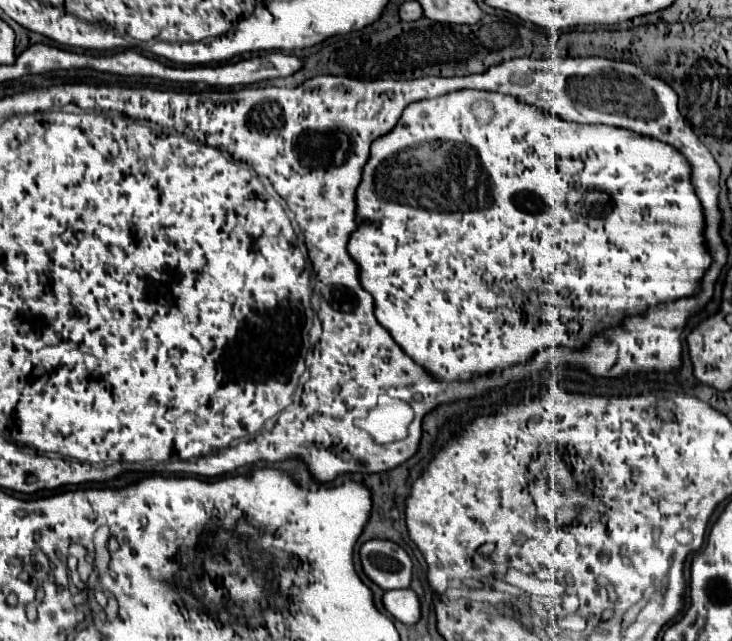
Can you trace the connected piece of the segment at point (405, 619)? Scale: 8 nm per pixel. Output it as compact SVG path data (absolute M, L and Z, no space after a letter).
M412 589L386 591L382 603L384 609L404 625L414 625L420 619L420 601Z

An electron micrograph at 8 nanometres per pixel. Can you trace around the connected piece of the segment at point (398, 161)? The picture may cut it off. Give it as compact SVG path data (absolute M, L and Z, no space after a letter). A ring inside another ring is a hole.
M464 89L436 99L412 103L400 117L398 125L386 137L380 137L372 143L370 161L364 167L362 183L356 191L356 203L358 219L362 219L362 223L350 237L348 253L360 267L362 287L374 297L376 319L390 331L392 339L414 361L418 361L418 365L426 367L442 381L466 381L476 373L502 371L508 365L530 359L536 351L552 343L582 345L586 343L590 329L594 331L596 325L596 328L603 328L602 323L606 323L609 317L603 316L604 311L616 313L625 309L628 315L641 315L656 303L694 295L700 291L698 285L702 275L710 267L710 255L702 237L704 215L690 183L690 165L676 149L618 127L560 121L550 113L542 113L540 109L500 93ZM480 99L490 101L494 109L490 123L480 123L472 113L472 105ZM622 229L626 229L626 243L620 239ZM528 263L538 265L530 267ZM528 305L534 307L532 313L528 311Z

